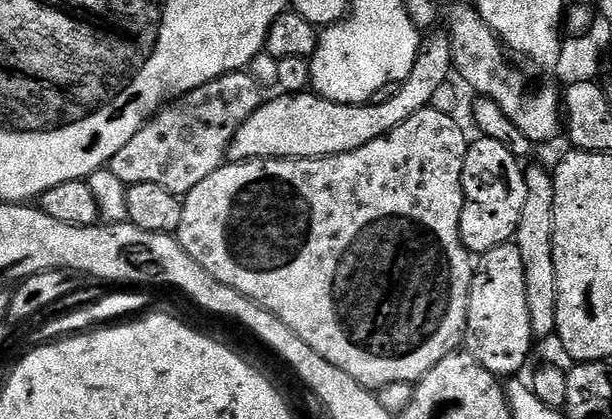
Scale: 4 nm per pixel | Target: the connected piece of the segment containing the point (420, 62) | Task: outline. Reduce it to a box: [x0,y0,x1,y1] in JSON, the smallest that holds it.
[227,29,452,163]

